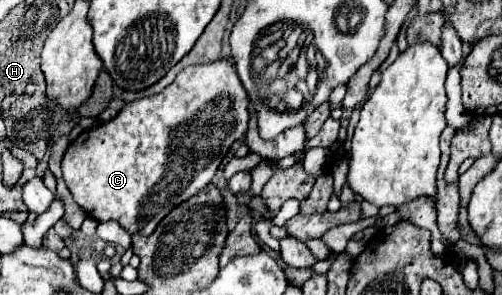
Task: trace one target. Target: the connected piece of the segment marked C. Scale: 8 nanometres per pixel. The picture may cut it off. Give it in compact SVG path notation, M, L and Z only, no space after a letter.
M221 60L221 62L211 62L209 66L189 66L185 70L181 70L181 74L177 74L175 82L171 86L167 86L161 94L157 96L149 96L149 98L141 98L141 100L135 100L135 102L129 102L111 122L107 124L101 124L93 130L87 130L83 134L79 134L67 148L65 156L63 156L63 162L61 162L61 168L63 168L63 180L67 184L67 188L71 190L73 194L73 200L91 216L95 218L97 222L109 222L109 220L115 220L119 222L129 234L143 234L143 236L151 236L153 230L157 228L157 222L161 222L177 204L181 202L187 202L191 196L195 196L201 188L205 188L213 174L217 172L223 156L229 152L231 144L239 138L245 136L247 132L247 122L249 122L249 98L247 98L247 92L233 68L233 60Z

